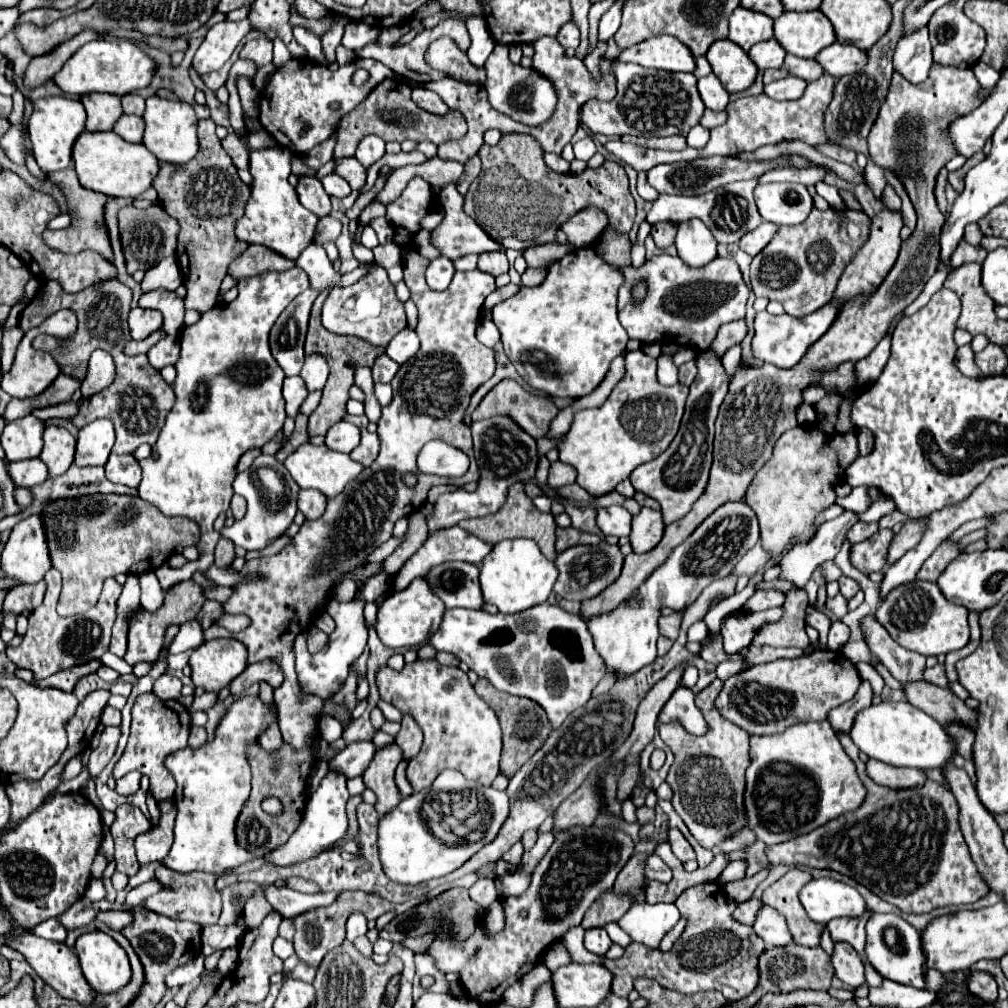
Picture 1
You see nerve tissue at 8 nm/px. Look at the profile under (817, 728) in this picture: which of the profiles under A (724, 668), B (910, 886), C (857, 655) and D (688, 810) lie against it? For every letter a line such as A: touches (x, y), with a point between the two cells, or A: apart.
A: apart
B: touches (841, 813)
C: apart
D: touches (745, 782)

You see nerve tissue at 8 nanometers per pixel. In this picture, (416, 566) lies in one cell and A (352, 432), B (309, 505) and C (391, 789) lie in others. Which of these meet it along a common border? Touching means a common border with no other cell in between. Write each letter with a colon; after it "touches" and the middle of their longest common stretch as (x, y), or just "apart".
A: apart
B: apart
C: apart

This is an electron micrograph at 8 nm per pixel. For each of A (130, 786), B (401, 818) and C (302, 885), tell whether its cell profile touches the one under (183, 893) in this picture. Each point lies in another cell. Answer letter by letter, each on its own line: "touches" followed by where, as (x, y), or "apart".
A: apart
B: apart
C: apart

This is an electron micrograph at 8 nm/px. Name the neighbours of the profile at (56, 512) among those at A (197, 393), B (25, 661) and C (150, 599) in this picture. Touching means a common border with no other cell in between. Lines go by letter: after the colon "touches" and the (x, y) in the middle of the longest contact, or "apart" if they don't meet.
A: touches (173, 516)
B: touches (61, 589)
C: touches (145, 571)

